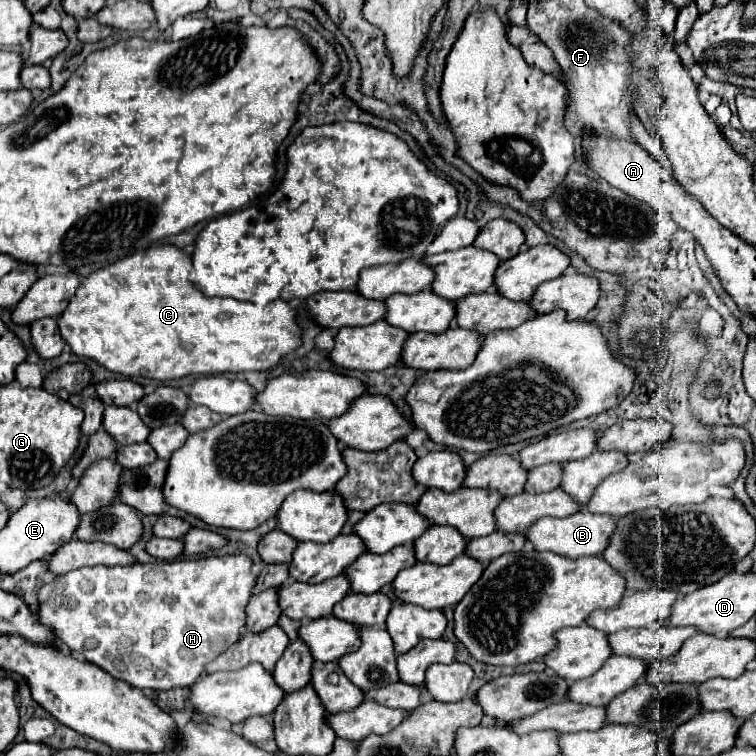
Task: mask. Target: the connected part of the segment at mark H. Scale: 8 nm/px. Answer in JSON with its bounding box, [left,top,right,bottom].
[39,554,257,690]

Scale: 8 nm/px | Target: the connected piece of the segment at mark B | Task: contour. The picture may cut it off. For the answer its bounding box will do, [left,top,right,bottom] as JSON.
[525,510,615,558]

